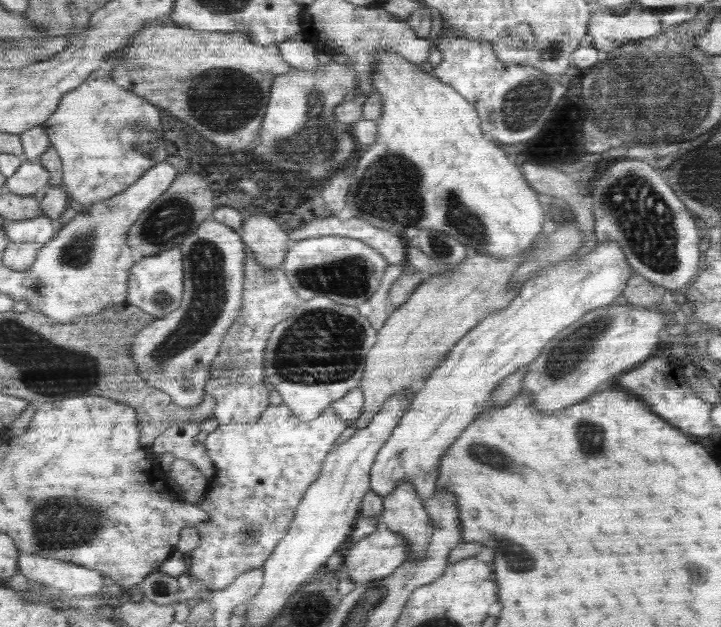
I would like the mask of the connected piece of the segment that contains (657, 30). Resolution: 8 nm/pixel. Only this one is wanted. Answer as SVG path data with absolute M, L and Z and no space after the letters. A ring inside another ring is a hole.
M598 1L593 4L595 15L590 23L590 44L602 51L614 51L627 43L651 39L664 31L660 18L650 10L626 10L624 14L612 14ZM598 4L598 6L594 6Z

